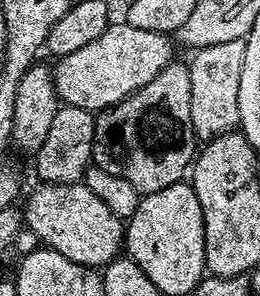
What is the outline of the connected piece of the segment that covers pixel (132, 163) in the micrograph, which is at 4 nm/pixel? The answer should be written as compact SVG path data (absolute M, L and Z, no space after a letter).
M170 63L151 83L97 117L92 164L119 175L143 195L171 187L190 172L199 149L191 123L191 75L188 64Z

